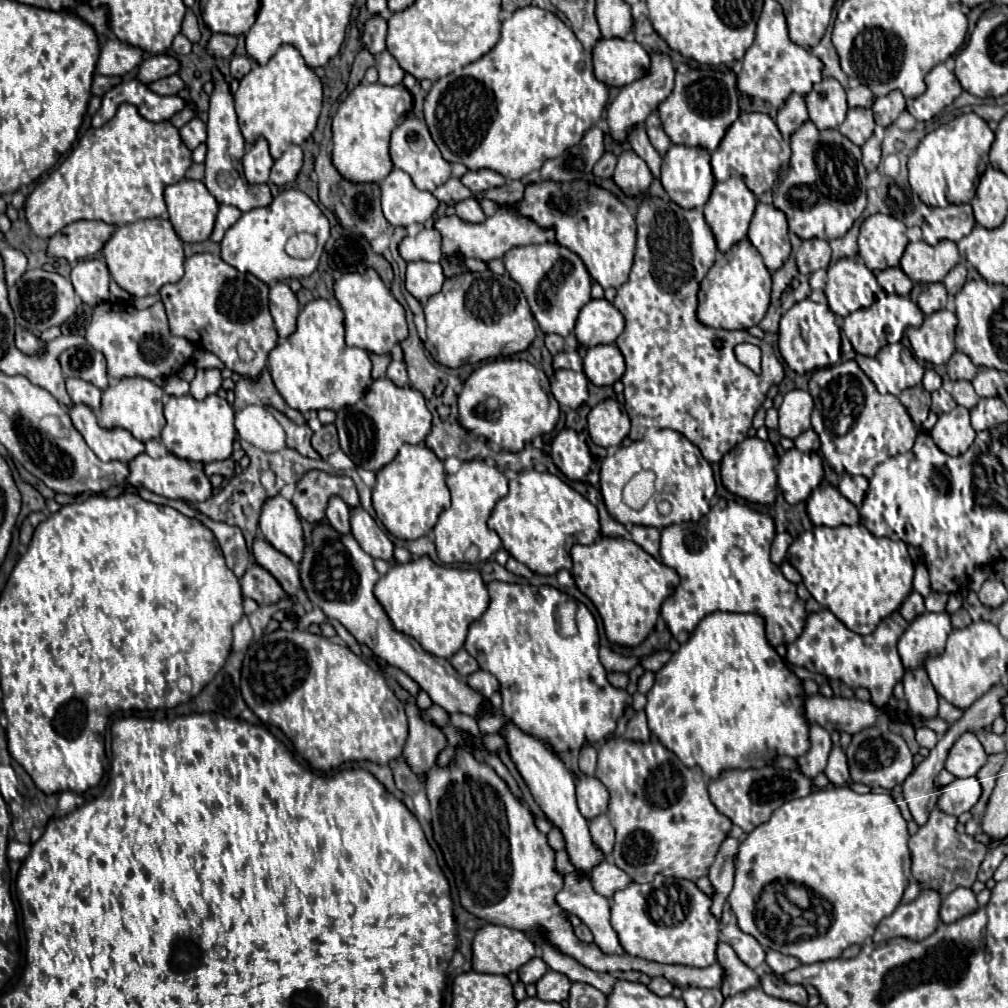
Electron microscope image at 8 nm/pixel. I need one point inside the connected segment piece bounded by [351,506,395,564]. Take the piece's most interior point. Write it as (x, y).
(371, 538)

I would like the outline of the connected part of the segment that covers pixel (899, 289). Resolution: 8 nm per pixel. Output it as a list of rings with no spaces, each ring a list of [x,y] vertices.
[[[885,268],[885,270],[877,272],[877,282],[889,294],[909,296],[909,292],[913,288],[913,282],[909,280],[909,276],[905,276],[905,272],[901,268]]]

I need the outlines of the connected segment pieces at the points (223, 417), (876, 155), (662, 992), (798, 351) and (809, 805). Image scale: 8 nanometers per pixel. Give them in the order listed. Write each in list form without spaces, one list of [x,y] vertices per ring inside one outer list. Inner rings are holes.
[[[189,394],[169,396],[165,404],[165,418],[167,424],[161,432],[161,442],[177,458],[191,462],[215,462],[231,456],[237,430],[233,426],[233,408],[225,398],[219,398],[217,394],[207,396],[205,400],[195,400]]]
[[[873,134],[873,136],[861,146],[861,150],[863,150],[863,164],[865,164],[867,172],[875,170],[875,168],[879,166],[879,162],[881,162],[881,140]]]
[[[659,976],[659,978],[653,978],[653,980],[651,980],[649,990],[655,992],[657,996],[671,996],[671,992],[673,992],[673,984],[671,984],[669,980],[665,980],[663,976]]]
[[[809,298],[793,304],[783,316],[779,324],[779,352],[787,366],[797,374],[807,374],[819,368],[829,366],[827,352],[819,346],[817,336],[839,336],[839,326],[835,322],[835,314],[829,310],[827,304],[817,304]]]
[[[833,786],[823,790],[813,790],[805,798],[789,800],[781,808],[777,808],[771,818],[759,824],[749,836],[739,844],[739,852],[735,858],[735,886],[729,894],[729,904],[737,916],[737,924],[745,934],[757,938],[759,944],[771,950],[779,950],[783,954],[791,954],[801,958],[803,964],[823,962],[839,958],[845,948],[851,944],[863,944],[869,940],[881,922],[881,918],[891,916],[899,906],[903,892],[909,884],[911,876],[911,852],[907,846],[909,832],[907,822],[901,816],[899,806],[889,794],[857,794],[847,786]],[[775,880],[793,880],[817,892],[831,906],[825,926],[815,924],[815,930],[799,930],[799,936],[779,936],[777,942],[763,934],[755,922],[757,900],[763,892],[763,886]]]

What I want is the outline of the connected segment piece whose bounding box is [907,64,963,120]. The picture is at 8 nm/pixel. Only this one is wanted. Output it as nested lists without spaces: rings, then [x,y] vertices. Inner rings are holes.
[[[937,64],[925,76],[925,84],[927,90],[907,104],[907,110],[917,120],[931,120],[937,112],[949,106],[963,92],[959,80],[951,70],[945,68],[945,64]]]

